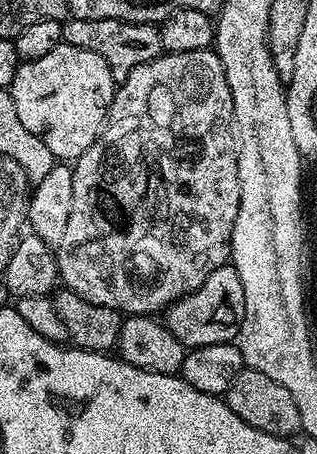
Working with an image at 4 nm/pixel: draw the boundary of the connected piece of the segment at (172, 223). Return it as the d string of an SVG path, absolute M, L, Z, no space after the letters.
M216 49L196 50L195 52L168 52L162 53L160 56L151 59L147 64L139 64L139 68L135 68L127 76L127 80L123 80L114 89L113 103L109 106L109 114L105 117L105 126L101 130L101 135L95 140L95 144L91 144L91 148L87 148L87 152L83 152L83 156L76 159L73 166L73 199L71 200L71 217L67 219L67 232L63 232L63 240L55 247L57 256L57 272L60 281L63 283L64 289L73 290L81 298L91 300L91 304L99 304L106 306L112 310L120 310L122 315L131 314L147 314L150 316L160 315L169 309L174 302L178 302L183 296L187 296L191 292L195 292L195 288L199 288L199 284L203 284L203 280L207 280L207 276L211 276L211 272L215 272L215 268L226 265L230 261L231 251L229 241L233 235L235 228L235 216L239 216L239 200L241 199L241 189L239 188L239 168L237 167L237 135L235 133L235 123L233 121L233 101L231 100L231 88L227 88L227 72L223 68L223 60L219 60Z

